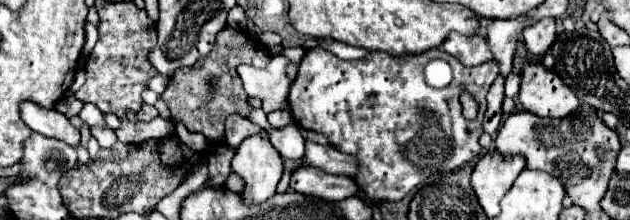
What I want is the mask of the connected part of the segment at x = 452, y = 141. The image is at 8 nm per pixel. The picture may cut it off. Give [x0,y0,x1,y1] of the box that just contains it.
[287,47,499,201]

